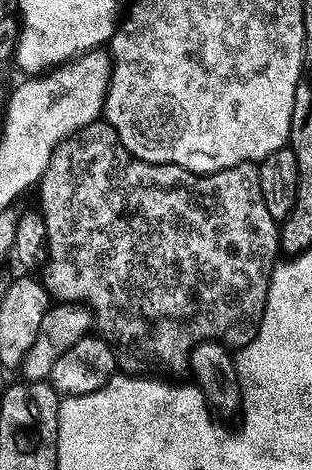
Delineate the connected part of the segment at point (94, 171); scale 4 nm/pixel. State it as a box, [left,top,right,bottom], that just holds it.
[40,121,280,377]

